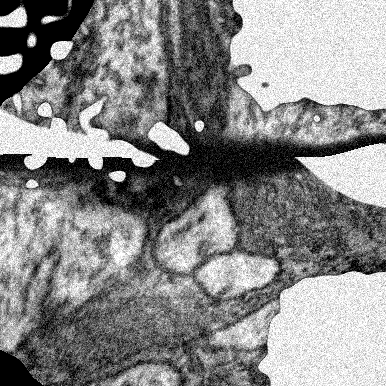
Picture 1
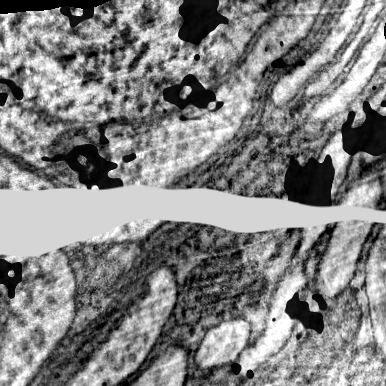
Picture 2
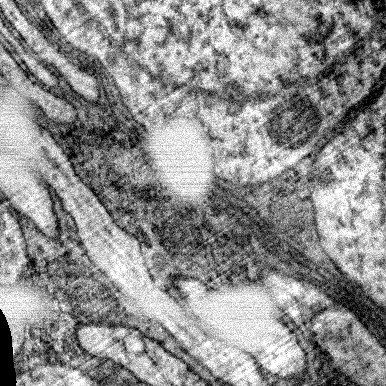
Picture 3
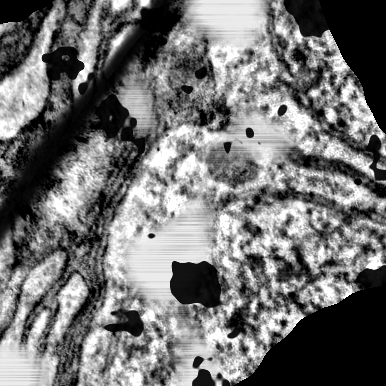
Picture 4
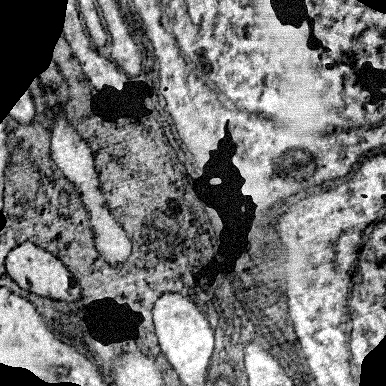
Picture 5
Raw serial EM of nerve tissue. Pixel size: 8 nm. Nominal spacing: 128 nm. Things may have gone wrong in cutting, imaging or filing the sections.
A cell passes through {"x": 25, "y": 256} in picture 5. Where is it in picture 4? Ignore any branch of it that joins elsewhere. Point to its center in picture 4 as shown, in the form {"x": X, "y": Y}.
{"x": 17, "y": 101}

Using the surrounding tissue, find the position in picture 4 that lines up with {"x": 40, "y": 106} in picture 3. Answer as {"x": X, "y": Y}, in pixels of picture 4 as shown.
{"x": 24, "y": 299}

